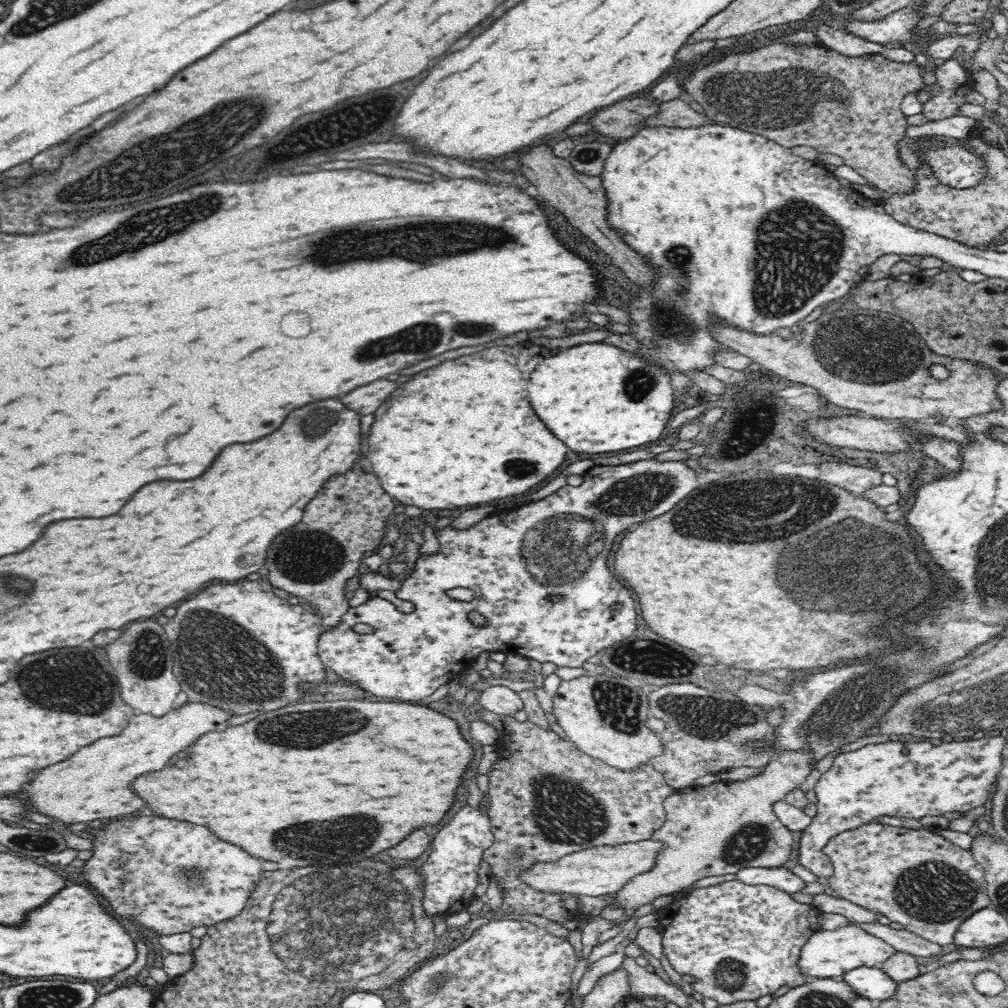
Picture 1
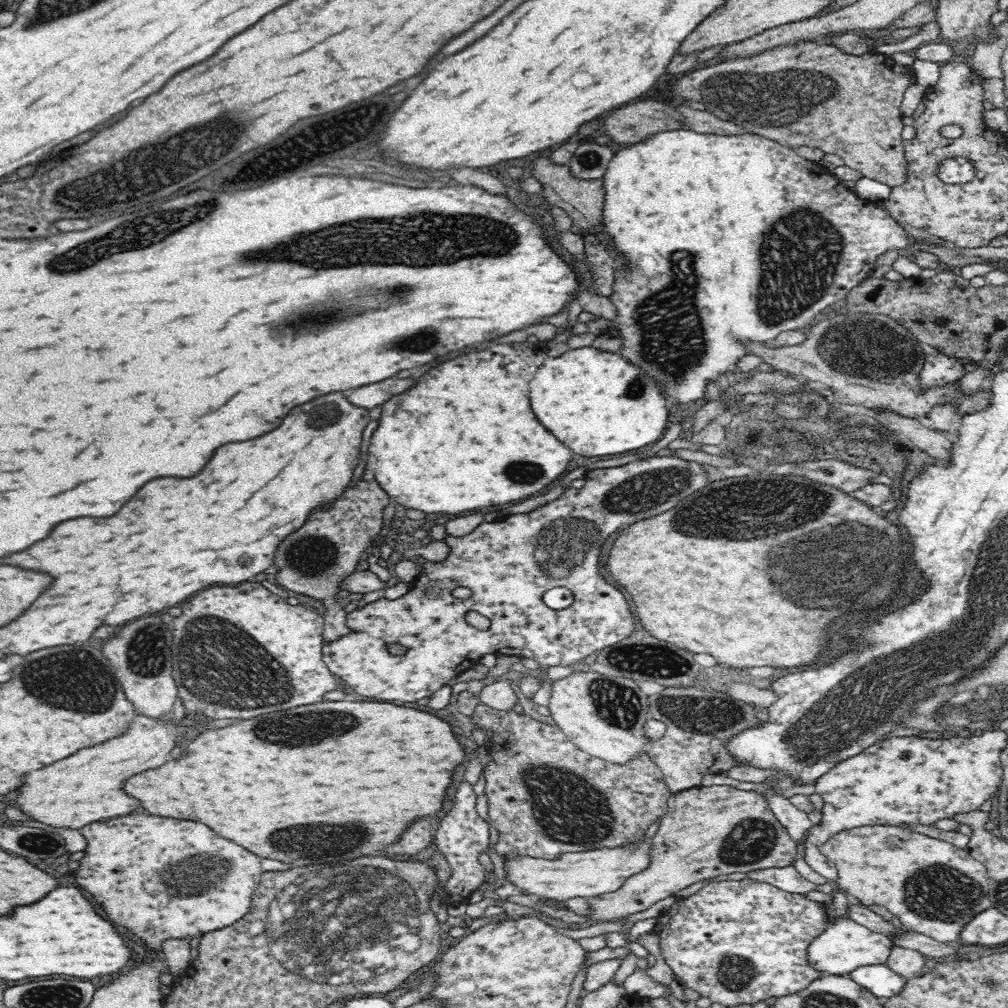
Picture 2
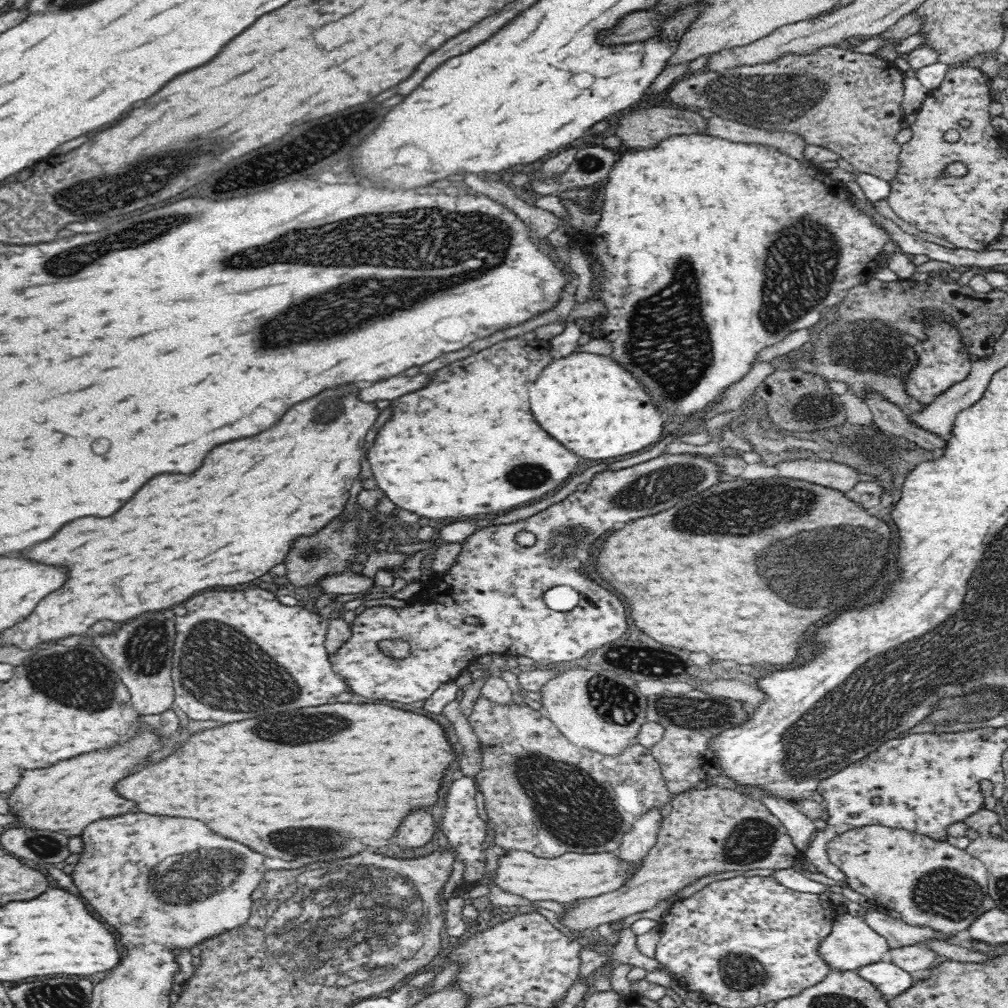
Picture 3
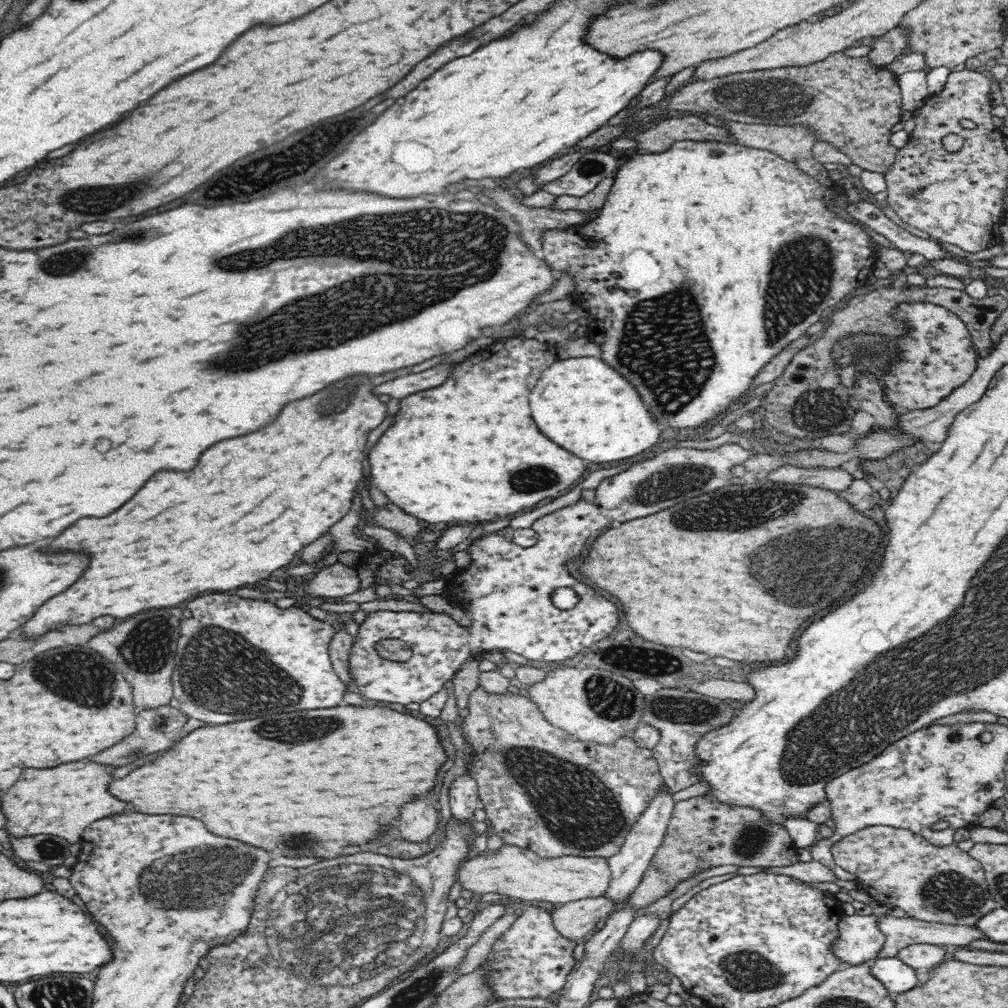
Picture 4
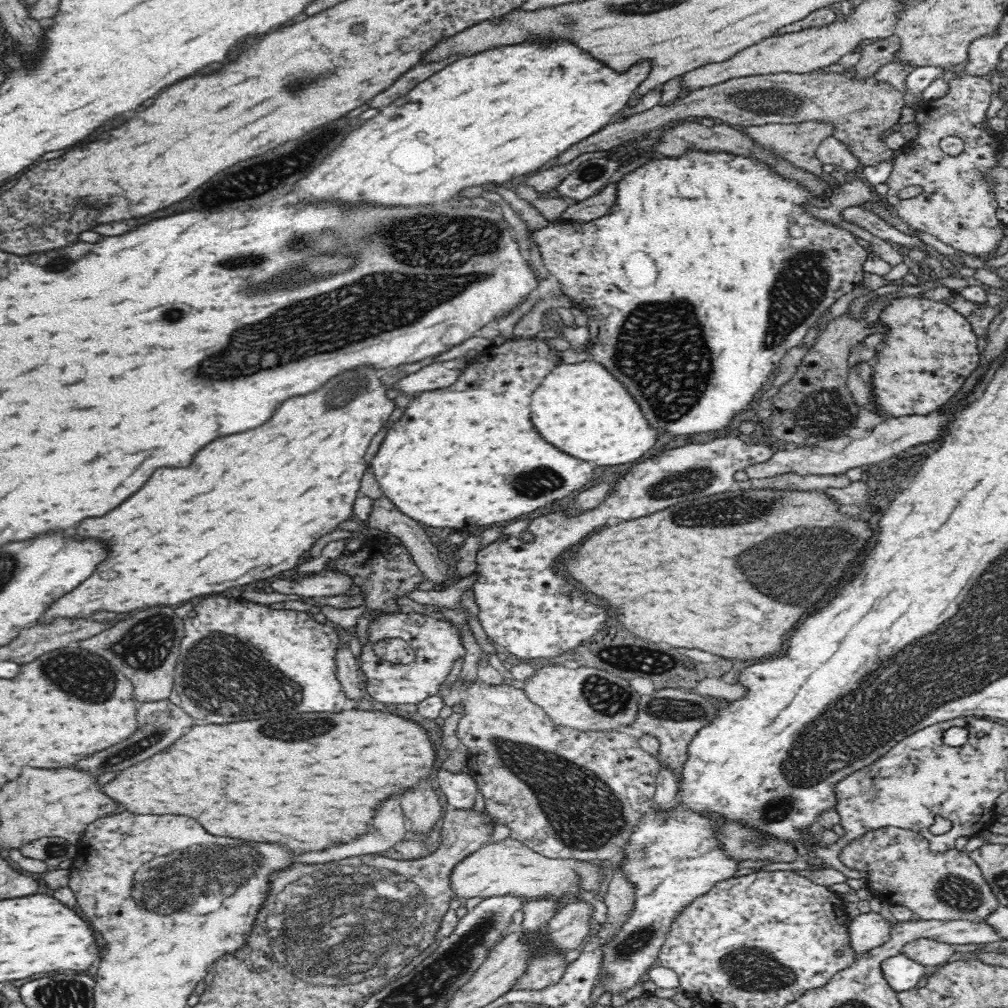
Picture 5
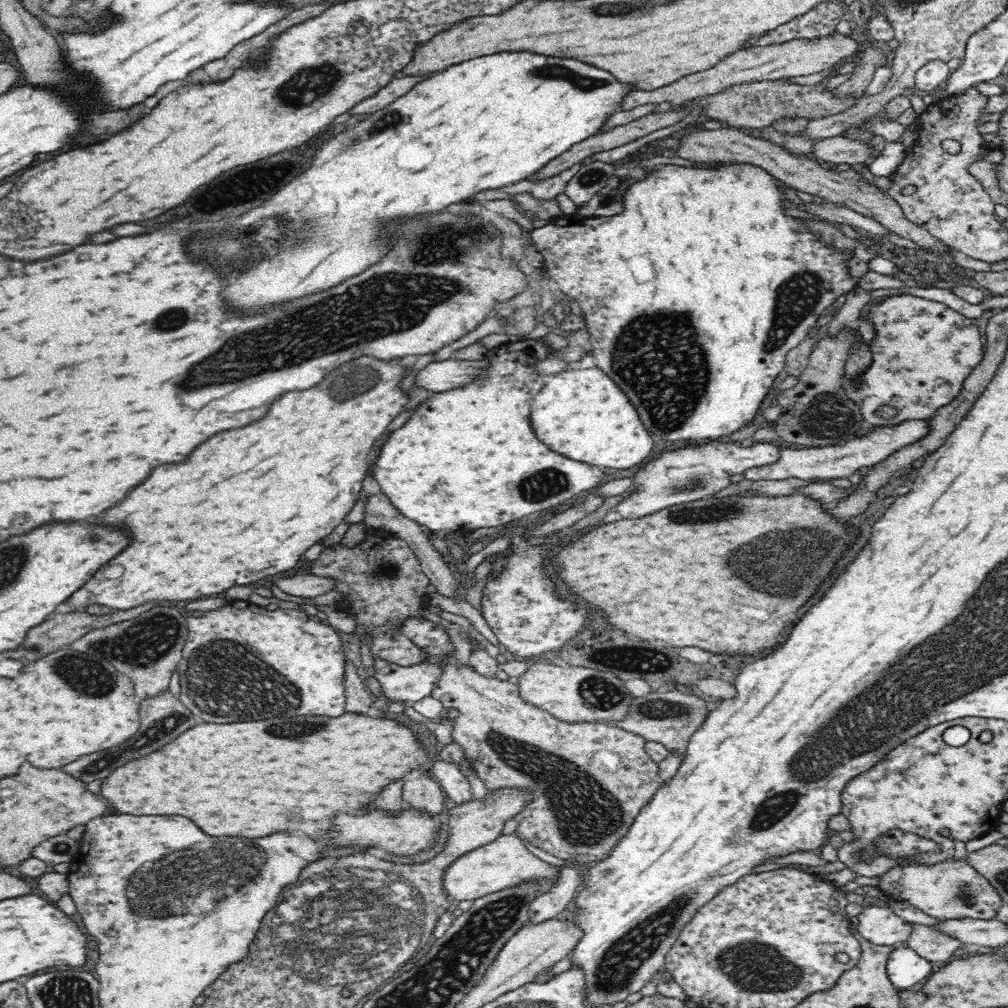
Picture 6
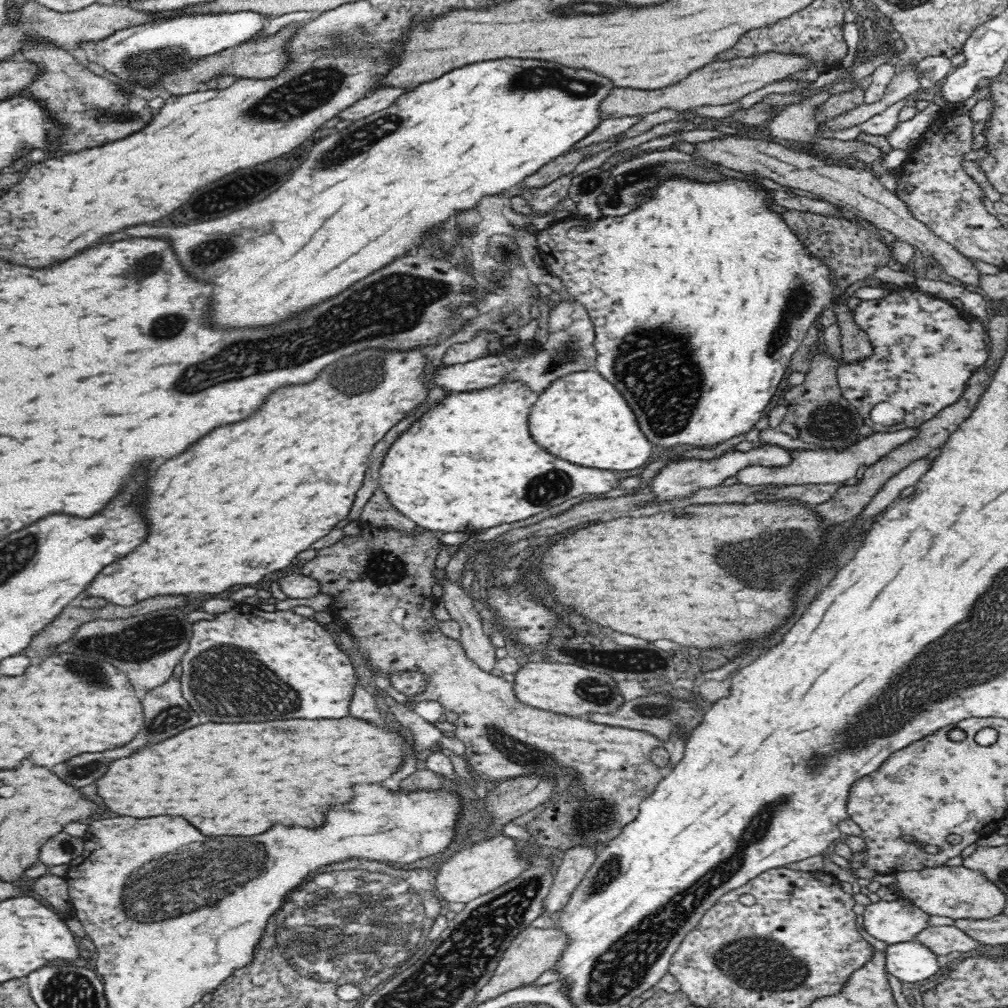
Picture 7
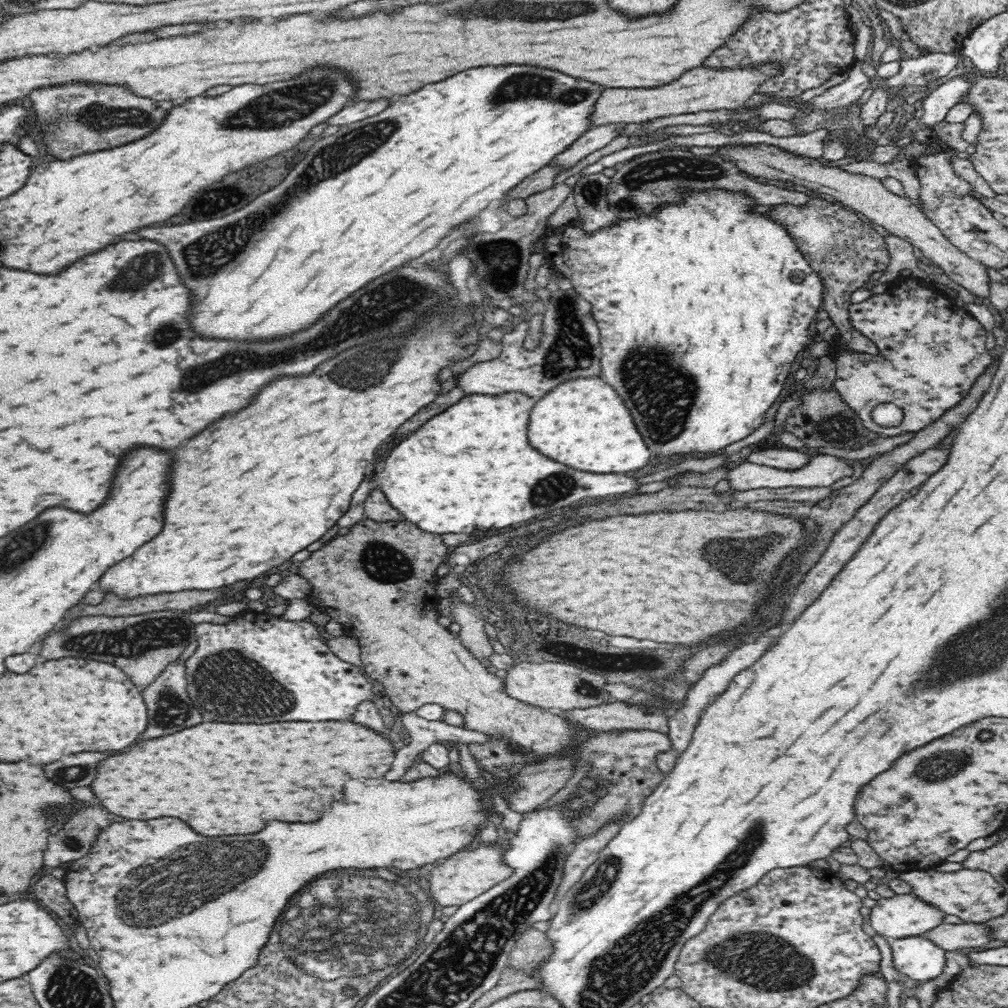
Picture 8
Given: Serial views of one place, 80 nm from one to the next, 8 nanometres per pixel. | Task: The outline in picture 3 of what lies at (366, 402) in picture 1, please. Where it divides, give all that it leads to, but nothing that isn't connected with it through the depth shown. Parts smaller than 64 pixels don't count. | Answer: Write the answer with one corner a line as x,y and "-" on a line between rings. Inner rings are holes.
418,374
418,376
408,376
408,378
388,378
384,382
378,382
370,388
364,388
358,392
358,398
362,402
376,402
376,400
394,400
398,396
404,396
408,392
414,392
430,382
430,376

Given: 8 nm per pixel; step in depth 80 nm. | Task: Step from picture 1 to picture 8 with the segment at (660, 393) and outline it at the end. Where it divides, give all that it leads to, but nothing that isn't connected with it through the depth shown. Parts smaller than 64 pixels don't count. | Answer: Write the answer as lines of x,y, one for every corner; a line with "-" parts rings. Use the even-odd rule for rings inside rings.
580,376
550,390
532,408
528,438
544,456
596,474
640,470
650,460
650,450
636,430
628,408
620,402
616,390
600,378

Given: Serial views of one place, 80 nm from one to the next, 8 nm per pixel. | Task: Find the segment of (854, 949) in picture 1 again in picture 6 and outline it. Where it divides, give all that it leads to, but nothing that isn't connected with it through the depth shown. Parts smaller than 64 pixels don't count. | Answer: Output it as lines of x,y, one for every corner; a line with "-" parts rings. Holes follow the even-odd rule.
870,906
858,917
854,929
862,946
878,948
880,945
903,944
908,940
913,925
898,918
890,908

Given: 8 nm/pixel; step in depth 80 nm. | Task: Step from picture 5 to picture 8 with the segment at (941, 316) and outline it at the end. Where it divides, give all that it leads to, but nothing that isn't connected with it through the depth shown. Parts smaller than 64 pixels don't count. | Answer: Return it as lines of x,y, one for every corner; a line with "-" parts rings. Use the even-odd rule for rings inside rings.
915,274
907,278
901,279
899,281
892,281
888,287
888,291
882,294
874,295
872,298
859,303
852,303
849,306
850,320
852,321
852,326
859,330
864,336
868,337
877,346
877,354
869,356
868,354
851,354
850,351
842,348
841,341
837,348
837,351
832,355
836,364
836,379
834,387
840,393
840,396
844,399
844,402
848,406
852,407
852,410
856,412
856,415
862,420
864,426
878,434
878,436
896,436
901,435
906,432
918,432
918,430
924,429
929,426
932,422
941,418
943,412
946,412
951,406
956,406
960,402
961,398
964,398
969,392
969,388
974,385
976,378
979,378
980,374
986,371
989,364
993,362
988,348
986,346
986,331
983,324
976,321
973,315
970,315
964,308
960,308
956,305
955,301
948,295
944,295
942,291
938,291
937,287
930,287
928,279
921,276
921,274
-
882,402
893,402
896,406
899,406
904,411
904,420
899,426
894,426
894,428
884,428
884,426
878,426
874,420
872,420
872,410
878,404

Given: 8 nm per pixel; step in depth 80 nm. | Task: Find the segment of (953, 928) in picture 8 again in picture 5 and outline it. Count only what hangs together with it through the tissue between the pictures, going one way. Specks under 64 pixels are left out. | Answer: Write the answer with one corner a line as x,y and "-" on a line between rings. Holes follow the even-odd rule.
921,938
905,944
902,953
912,961
918,961
920,965
938,966
948,963
948,958
952,953
956,953
956,950
954,945

